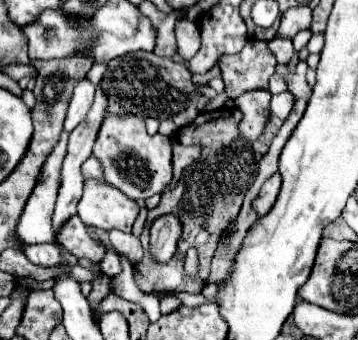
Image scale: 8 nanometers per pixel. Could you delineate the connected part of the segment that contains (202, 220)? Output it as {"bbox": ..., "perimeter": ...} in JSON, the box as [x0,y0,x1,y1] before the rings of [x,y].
{"bbox":[146,107,282,247],"perimeter":[[[224,107],[208,115],[198,115],[196,121],[178,131],[178,141],[182,145],[200,145],[200,159],[186,167],[178,185],[162,195],[158,207],[148,211],[146,225],[160,215],[176,213],[182,219],[184,235],[208,235],[208,247],[212,247],[212,235],[220,233],[230,219],[236,219],[244,201],[244,193],[254,183],[254,177],[258,175],[258,163],[262,155],[266,155],[272,137],[282,125],[282,119],[272,117],[268,129],[258,141],[244,141],[238,135],[238,123],[240,111]]]}

